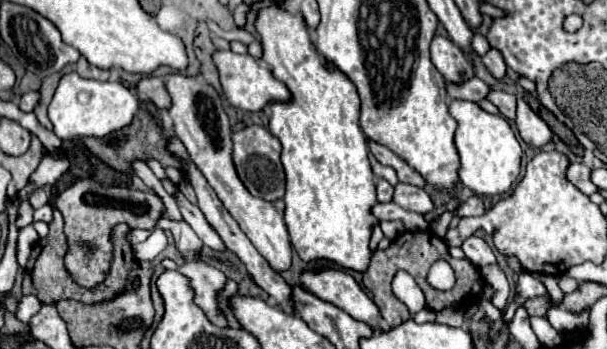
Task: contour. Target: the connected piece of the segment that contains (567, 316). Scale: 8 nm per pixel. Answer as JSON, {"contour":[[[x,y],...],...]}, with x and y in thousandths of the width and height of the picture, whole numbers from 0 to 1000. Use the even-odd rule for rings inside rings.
{"contour":[[[908,877],[901,894],[901,911],[908,923],[908,934],[921,951],[928,946],[967,946],[970,928],[970,894],[974,883],[960,883],[957,894],[941,894],[931,877]]]}

